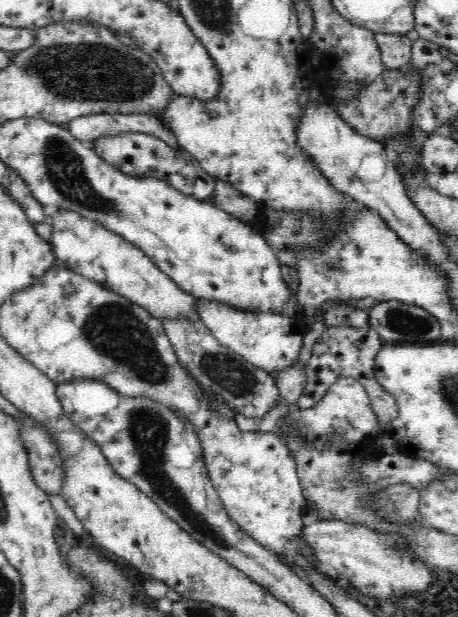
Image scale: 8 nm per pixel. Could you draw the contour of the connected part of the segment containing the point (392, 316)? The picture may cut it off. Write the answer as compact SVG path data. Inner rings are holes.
M399 300L376 302L368 311L371 327L380 338L400 344L426 344L440 340L438 319L416 305L403 304Z

